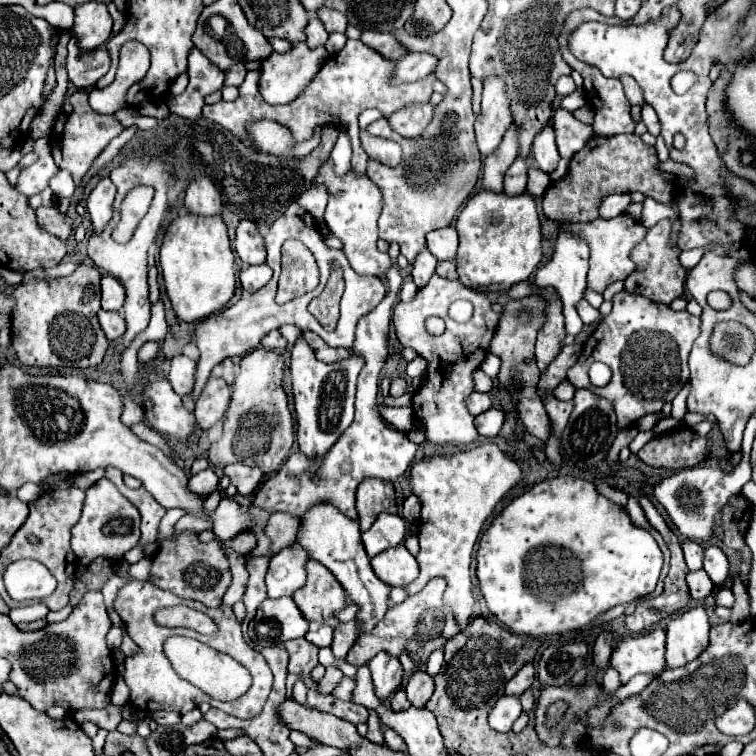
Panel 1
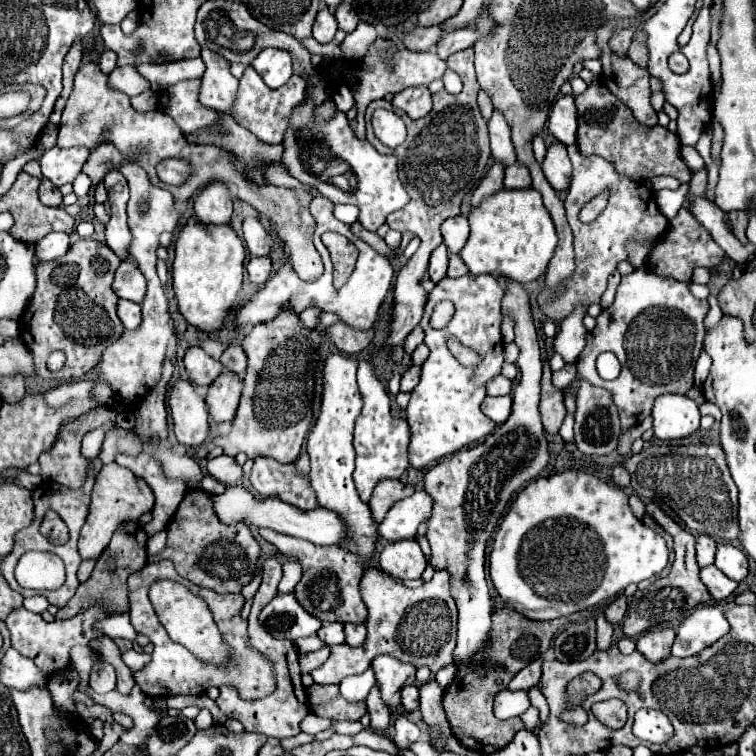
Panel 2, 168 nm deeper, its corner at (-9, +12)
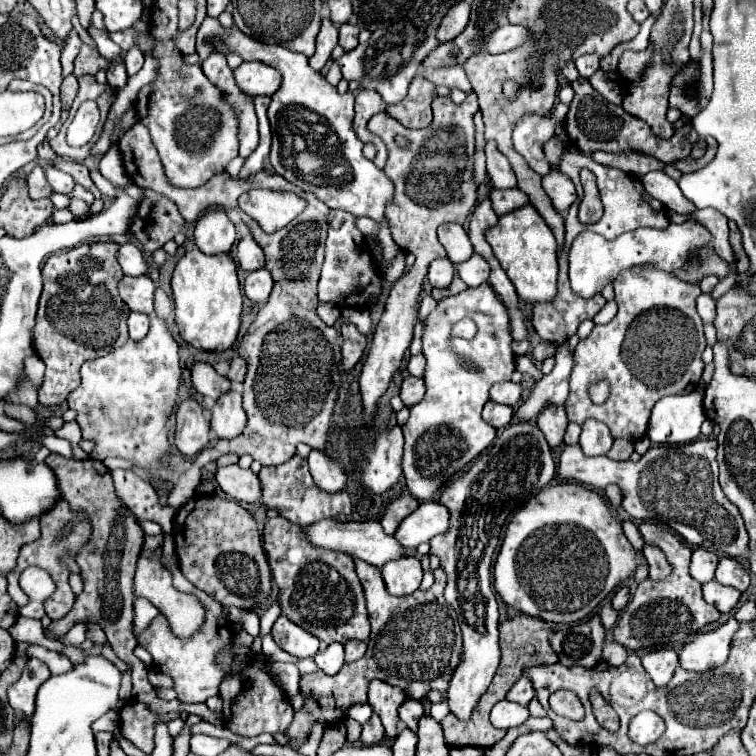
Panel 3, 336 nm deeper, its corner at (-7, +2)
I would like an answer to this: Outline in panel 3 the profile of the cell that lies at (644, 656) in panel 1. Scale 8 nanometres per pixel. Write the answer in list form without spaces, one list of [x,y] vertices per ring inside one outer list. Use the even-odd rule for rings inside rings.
[[[659,648],[653,652],[645,652],[641,656],[643,668],[655,682],[655,686],[667,686],[677,668],[677,652],[673,648]]]

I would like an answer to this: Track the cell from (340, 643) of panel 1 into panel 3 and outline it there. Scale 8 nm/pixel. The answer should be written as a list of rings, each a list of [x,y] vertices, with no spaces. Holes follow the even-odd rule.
[[[349,640],[349,642],[345,644],[345,660],[347,660],[347,662],[355,662],[355,660],[359,660],[359,658],[365,654],[365,650],[367,650],[367,644],[365,644],[365,642]]]

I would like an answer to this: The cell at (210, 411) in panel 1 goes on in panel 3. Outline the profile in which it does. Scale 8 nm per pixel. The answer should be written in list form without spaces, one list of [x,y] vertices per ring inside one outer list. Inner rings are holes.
[[[229,390],[211,408],[211,428],[219,438],[231,440],[243,432],[247,424],[245,410],[241,406],[241,394]]]

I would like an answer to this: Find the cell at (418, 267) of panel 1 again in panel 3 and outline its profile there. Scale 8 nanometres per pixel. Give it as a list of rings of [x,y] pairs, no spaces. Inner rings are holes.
[[[447,258],[431,262],[427,278],[429,278],[433,288],[447,288],[451,284],[453,276],[455,276],[455,268],[453,268],[453,264]]]

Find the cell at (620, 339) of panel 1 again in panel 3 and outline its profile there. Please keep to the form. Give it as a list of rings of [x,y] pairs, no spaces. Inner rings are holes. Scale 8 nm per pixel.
[[[651,266],[645,268],[629,268],[623,270],[615,282],[615,302],[619,306],[615,318],[605,326],[595,326],[593,332],[579,340],[575,348],[575,368],[571,372],[571,390],[565,400],[565,410],[571,422],[583,424],[587,418],[597,418],[609,426],[613,438],[637,440],[647,430],[647,420],[655,402],[667,394],[689,394],[701,380],[703,362],[701,352],[705,350],[703,322],[695,310],[695,298],[701,294],[699,286],[681,282],[669,272],[655,270]],[[607,380],[611,386],[609,398],[605,404],[595,406],[589,402],[589,386]]]

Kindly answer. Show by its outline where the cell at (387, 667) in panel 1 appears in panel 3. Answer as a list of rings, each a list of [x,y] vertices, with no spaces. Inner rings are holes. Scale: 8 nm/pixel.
[[[373,680],[369,684],[369,704],[373,706],[373,712],[381,718],[385,726],[385,734],[389,738],[397,736],[397,708],[405,702],[407,694],[399,686],[389,686],[387,682]]]

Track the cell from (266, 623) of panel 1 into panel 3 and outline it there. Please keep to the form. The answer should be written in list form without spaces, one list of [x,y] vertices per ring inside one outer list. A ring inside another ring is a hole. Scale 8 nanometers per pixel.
[[[285,616],[277,618],[277,622],[271,628],[271,636],[279,648],[297,658],[315,656],[319,650],[319,638],[309,634],[307,630],[301,630],[301,626],[289,622],[289,618]]]

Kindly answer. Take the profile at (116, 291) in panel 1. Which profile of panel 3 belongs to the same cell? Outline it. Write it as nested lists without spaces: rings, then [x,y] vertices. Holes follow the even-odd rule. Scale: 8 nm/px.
[[[123,276],[119,282],[119,296],[133,312],[151,314],[153,312],[153,292],[155,292],[155,286],[149,276],[141,276],[141,278]]]

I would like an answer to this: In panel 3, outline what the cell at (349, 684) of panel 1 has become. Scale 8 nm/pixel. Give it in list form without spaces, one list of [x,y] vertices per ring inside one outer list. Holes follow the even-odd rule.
[[[373,714],[371,718],[369,718],[369,722],[367,724],[363,724],[363,732],[361,732],[361,742],[363,744],[377,744],[377,742],[381,742],[383,740],[383,736],[385,736],[385,728],[383,728],[383,724],[381,724],[381,720],[379,720],[379,716],[377,714]]]

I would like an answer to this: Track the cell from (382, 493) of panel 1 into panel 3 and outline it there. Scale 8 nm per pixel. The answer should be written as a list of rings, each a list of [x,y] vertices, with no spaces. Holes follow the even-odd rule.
[[[403,494],[399,498],[393,498],[385,506],[385,514],[381,516],[381,526],[383,526],[385,534],[395,534],[397,526],[401,524],[401,520],[405,516],[409,516],[417,506],[419,506],[419,500],[413,498],[411,494]]]

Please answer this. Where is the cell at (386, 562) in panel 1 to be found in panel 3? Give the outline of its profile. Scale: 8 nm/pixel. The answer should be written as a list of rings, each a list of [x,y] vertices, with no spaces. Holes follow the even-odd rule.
[[[405,556],[405,558],[399,558],[397,562],[387,562],[381,568],[381,572],[389,594],[393,596],[413,594],[419,588],[423,578],[421,562],[415,556]]]

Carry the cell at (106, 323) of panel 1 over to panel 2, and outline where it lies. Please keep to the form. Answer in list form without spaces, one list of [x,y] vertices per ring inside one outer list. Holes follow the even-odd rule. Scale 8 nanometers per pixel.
[[[119,300],[119,318],[127,330],[135,330],[143,320],[141,304],[135,304],[129,300]]]

